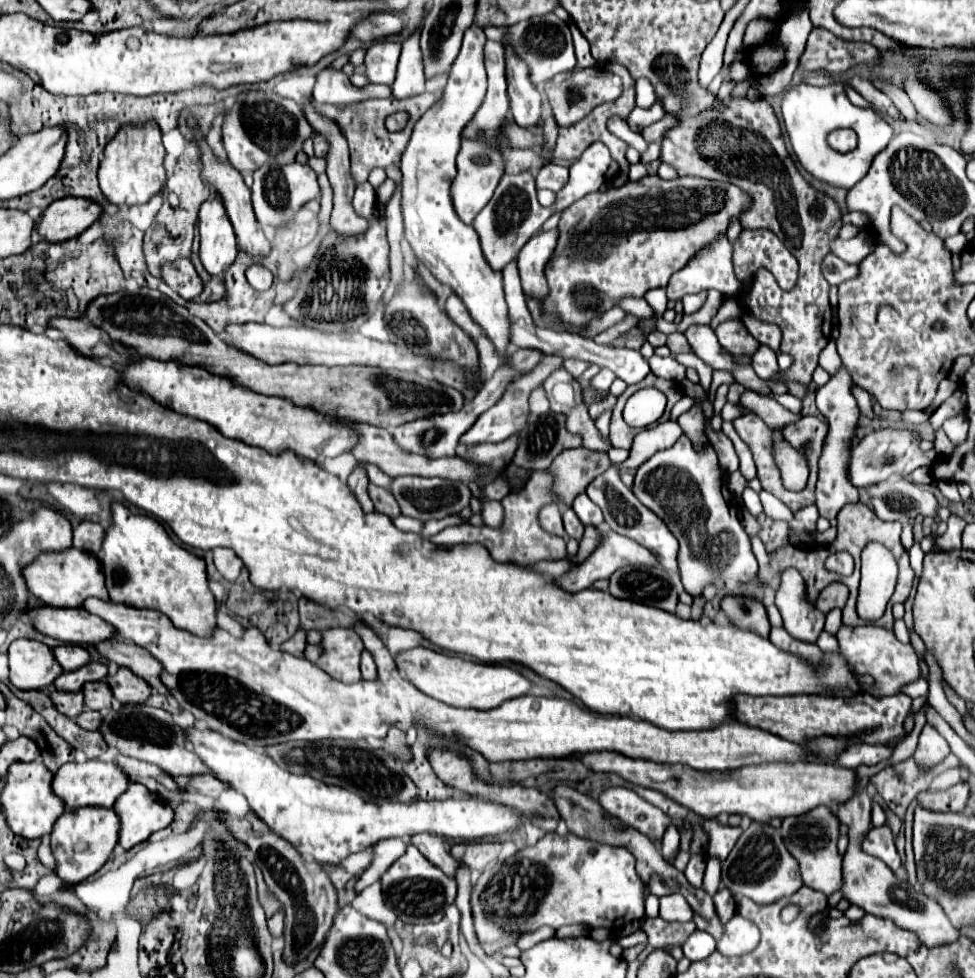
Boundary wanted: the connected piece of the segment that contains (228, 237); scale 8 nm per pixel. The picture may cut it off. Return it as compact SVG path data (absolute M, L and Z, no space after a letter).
M215 193L199 209L201 263L211 275L223 273L237 257L235 231L227 217L221 197Z

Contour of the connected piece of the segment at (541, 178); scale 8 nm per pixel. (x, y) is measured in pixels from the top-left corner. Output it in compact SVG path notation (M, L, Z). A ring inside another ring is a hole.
M549 163L547 167L543 167L539 173L537 173L537 189L551 189L551 191L559 191L565 183L567 183L567 177L569 177L569 171L567 167L561 167L561 165L555 165L555 163Z

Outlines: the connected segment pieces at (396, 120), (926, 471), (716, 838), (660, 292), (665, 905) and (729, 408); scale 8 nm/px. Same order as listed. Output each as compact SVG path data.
M401 113L389 115L389 117L385 119L385 127L387 127L389 131L399 131L401 127L407 125L407 119L409 119L409 117L401 117Z
M921 466L911 473L911 477L915 483L919 485L927 485L933 482L933 476L930 466Z
M707 819L703 823L703 831L709 837L707 843L707 855L709 857L717 857L719 861L725 861L729 851L733 849L733 845L737 843L739 835L741 835L741 827L731 827L731 825L719 825L717 819Z
M651 289L645 293L645 299L649 301L649 305L661 315L667 309L667 297L665 297L665 289Z
M663 895L661 899L661 919L665 921L691 921L693 913L691 913L691 907L685 905L685 897L683 895Z
M725 403L725 407L721 409L723 421L733 421L733 419L737 419L743 413L747 413L747 409L745 407L739 407L739 405L733 405L733 403Z

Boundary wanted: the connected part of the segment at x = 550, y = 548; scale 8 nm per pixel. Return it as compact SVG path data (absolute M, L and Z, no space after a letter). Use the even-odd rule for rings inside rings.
M535 471L535 475L525 483L525 489L515 493L511 491L503 501L503 523L499 529L493 529L487 525L475 527L470 524L448 527L437 535L431 537L431 541L438 546L451 547L457 544L469 545L471 543L481 543L487 548L491 557L495 561L509 561L521 567L531 567L539 561L555 561L555 559L565 559L567 549L565 549L565 539L551 535L543 531L537 523L537 511L553 503L551 495L551 475L547 471Z

